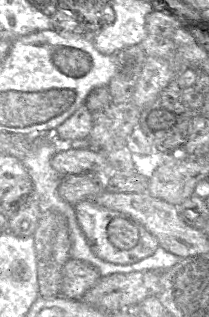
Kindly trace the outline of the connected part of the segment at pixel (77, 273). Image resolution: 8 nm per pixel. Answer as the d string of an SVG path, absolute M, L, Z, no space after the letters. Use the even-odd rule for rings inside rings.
M70 258L62 269L61 295L80 300L100 277L97 269L91 264Z

